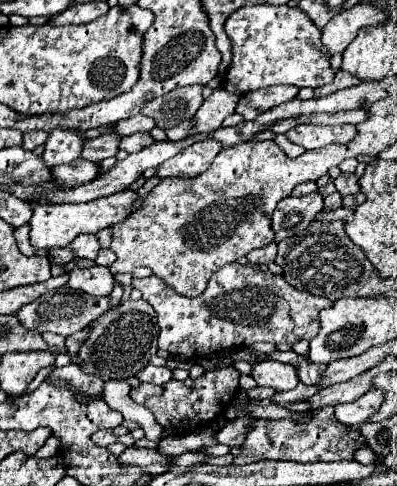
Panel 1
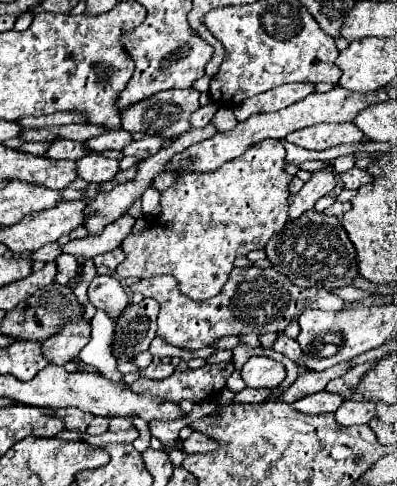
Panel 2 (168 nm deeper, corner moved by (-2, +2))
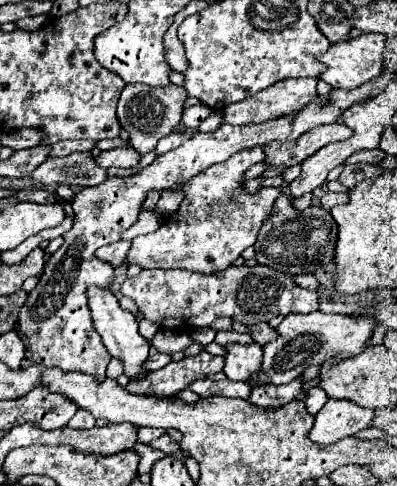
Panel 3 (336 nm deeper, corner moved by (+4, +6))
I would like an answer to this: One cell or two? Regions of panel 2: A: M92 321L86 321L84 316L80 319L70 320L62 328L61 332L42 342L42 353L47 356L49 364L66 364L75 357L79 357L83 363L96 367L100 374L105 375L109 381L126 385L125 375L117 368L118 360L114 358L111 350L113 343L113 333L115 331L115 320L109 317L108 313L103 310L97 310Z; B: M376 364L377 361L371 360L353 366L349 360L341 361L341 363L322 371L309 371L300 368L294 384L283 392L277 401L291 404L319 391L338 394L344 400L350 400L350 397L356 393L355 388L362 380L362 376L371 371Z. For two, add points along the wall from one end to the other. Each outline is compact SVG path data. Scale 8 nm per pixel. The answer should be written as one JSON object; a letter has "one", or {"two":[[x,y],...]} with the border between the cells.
{"A":{"two":[[89,321],[90,336],[78,355]]},"B":{"two":[[353,366],[343,375],[332,379],[324,387],[325,390]]}}

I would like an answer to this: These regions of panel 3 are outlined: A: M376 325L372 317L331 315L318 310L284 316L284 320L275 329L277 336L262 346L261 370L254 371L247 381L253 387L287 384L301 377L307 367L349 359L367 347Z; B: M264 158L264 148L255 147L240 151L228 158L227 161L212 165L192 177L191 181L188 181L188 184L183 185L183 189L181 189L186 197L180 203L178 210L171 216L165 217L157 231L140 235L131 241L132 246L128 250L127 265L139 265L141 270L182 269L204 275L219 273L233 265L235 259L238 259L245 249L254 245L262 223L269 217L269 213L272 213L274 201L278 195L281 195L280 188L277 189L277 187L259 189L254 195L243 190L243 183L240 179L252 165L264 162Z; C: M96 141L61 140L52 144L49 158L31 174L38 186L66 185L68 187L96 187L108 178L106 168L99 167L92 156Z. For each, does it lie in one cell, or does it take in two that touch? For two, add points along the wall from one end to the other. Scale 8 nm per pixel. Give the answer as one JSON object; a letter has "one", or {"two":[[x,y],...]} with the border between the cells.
{"A":"one","B":"one","C":{"two":[[90,152],[74,151],[65,156],[49,157]]}}

